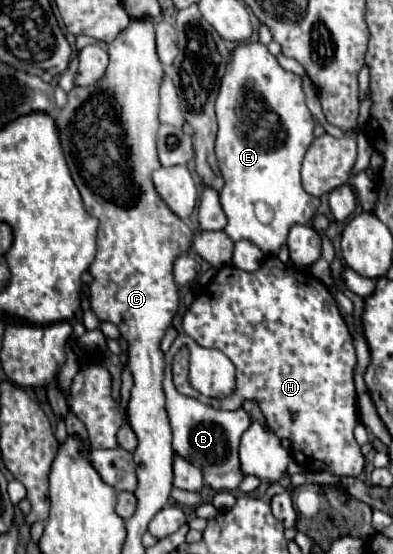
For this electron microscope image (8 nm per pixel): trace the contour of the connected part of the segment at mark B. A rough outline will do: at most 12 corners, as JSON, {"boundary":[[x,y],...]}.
{"boundary":[[179,334],[165,354],[173,452],[201,464],[213,490],[243,480],[245,410],[225,412],[179,394],[171,380]]}

